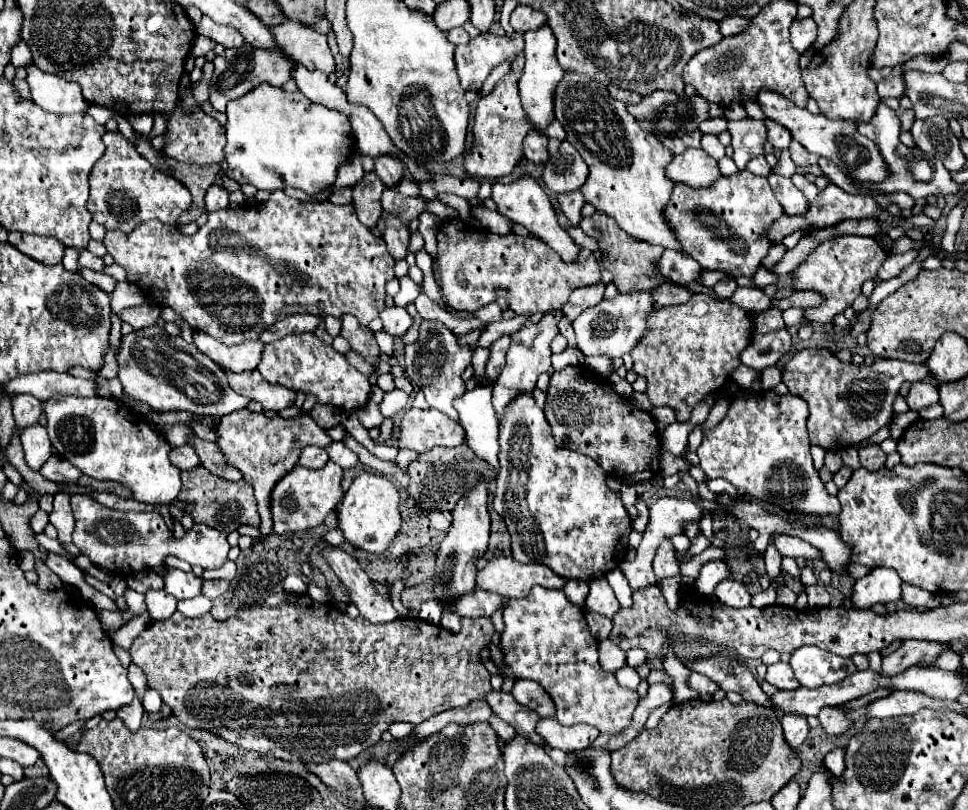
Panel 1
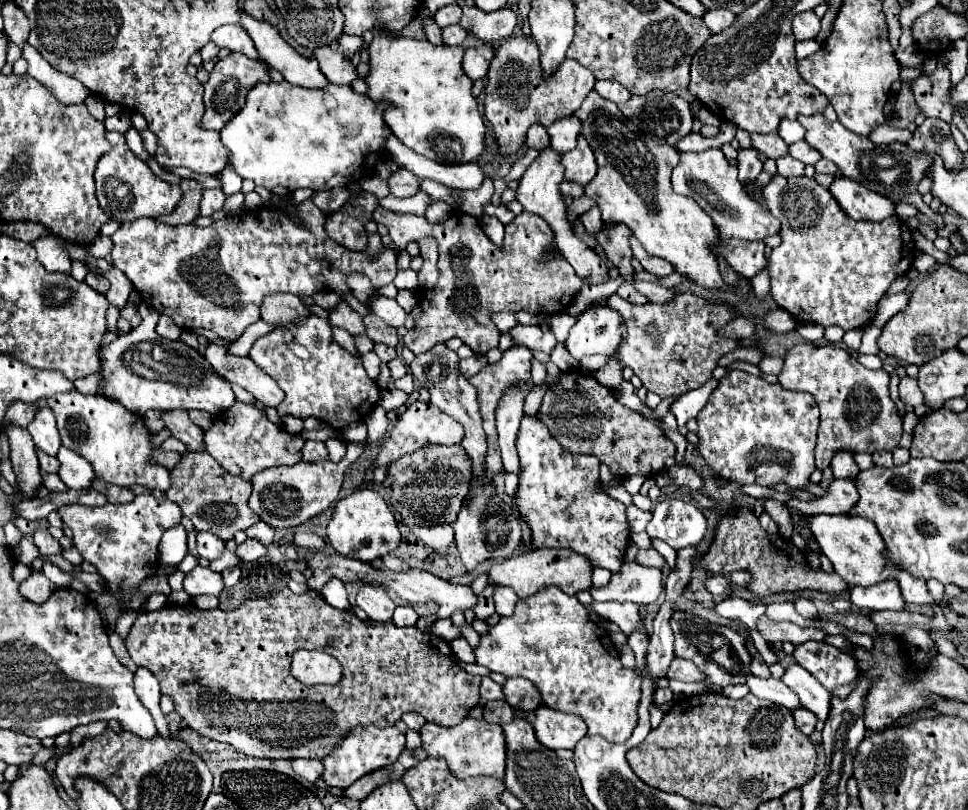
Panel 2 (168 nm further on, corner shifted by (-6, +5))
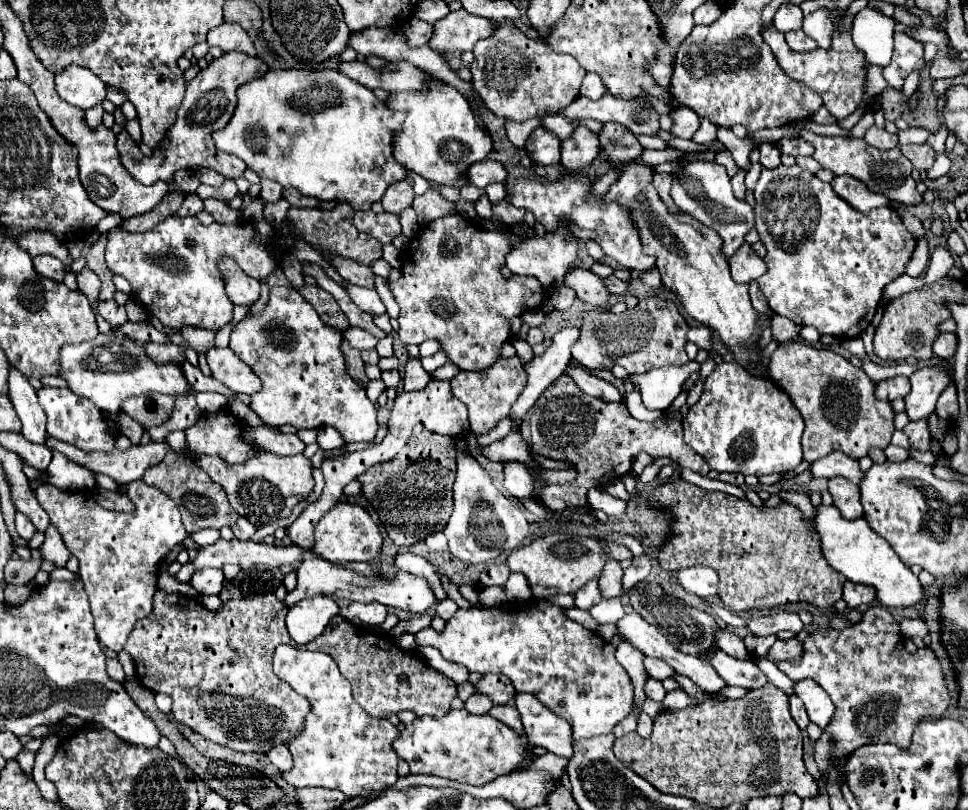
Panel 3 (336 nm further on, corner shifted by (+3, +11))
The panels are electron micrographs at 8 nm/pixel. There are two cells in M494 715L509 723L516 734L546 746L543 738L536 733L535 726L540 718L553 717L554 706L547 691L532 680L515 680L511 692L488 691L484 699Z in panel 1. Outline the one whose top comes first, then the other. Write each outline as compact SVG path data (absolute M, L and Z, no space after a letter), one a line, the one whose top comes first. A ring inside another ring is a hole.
M515 680L511 689L512 698L516 703L527 707L527 710L536 711L540 718L553 717L554 706L547 691L532 680Z
M488 691L484 699L488 706L491 707L494 715L498 715L509 723L516 734L523 736L525 739L534 742L536 745L546 746L543 738L536 733L535 726L539 722L540 716L536 711L527 710L527 707L516 703L512 698L511 692L505 691Z

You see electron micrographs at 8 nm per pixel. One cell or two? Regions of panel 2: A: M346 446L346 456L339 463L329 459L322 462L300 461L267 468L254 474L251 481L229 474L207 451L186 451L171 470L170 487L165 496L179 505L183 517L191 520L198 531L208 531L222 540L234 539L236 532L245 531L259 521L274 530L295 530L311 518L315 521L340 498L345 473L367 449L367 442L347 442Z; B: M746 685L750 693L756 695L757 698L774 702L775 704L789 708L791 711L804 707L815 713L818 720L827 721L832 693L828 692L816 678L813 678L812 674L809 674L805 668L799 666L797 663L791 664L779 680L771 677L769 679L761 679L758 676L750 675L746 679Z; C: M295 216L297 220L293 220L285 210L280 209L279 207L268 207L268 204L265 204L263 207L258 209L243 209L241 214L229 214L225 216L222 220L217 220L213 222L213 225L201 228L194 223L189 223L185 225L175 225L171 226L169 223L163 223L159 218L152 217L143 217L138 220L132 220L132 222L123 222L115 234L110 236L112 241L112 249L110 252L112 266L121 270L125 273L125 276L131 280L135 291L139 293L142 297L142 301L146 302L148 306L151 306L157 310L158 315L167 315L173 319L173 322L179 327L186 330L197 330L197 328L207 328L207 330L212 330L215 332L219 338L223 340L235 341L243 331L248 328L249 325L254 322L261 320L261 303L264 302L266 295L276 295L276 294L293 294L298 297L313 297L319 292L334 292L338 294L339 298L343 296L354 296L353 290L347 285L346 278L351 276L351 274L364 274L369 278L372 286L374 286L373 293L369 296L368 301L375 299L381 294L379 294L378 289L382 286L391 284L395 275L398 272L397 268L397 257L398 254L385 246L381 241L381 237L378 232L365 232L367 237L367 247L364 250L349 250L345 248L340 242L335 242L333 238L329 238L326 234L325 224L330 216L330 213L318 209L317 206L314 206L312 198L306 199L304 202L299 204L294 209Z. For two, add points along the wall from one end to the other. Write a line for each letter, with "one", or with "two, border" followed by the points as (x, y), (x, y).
A: two, border (251, 481), (252, 489), (247, 505), (261, 520)
B: two, border (780, 681), (797, 696), (802, 706)
C: one

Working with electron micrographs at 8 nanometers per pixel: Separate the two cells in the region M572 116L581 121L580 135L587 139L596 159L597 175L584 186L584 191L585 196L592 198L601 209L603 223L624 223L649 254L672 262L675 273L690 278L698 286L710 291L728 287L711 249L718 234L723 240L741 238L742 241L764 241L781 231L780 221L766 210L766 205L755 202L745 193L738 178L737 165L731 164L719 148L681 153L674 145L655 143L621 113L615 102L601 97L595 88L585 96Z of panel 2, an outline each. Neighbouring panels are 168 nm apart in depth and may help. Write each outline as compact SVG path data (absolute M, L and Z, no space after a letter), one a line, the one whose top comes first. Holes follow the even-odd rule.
M595 88L585 96L581 106L577 107L572 116L581 121L580 135L587 139L596 159L597 175L584 186L584 191L585 196L592 198L598 209L601 209L603 223L624 223L649 254L672 262L675 273L681 273L698 286L710 291L725 290L728 284L721 277L718 260L714 258L711 249L719 234L713 219L693 201L693 198L677 194L672 188L671 173L676 168L682 153L674 145L658 144L646 137L638 126L621 113L615 102L601 97Z
M707 148L703 152L682 152L671 173L674 192L693 198L697 205L713 219L714 226L723 240L741 238L742 241L764 241L779 234L781 223L772 216L766 205L761 205L743 190L738 178L738 167L731 164L719 148Z

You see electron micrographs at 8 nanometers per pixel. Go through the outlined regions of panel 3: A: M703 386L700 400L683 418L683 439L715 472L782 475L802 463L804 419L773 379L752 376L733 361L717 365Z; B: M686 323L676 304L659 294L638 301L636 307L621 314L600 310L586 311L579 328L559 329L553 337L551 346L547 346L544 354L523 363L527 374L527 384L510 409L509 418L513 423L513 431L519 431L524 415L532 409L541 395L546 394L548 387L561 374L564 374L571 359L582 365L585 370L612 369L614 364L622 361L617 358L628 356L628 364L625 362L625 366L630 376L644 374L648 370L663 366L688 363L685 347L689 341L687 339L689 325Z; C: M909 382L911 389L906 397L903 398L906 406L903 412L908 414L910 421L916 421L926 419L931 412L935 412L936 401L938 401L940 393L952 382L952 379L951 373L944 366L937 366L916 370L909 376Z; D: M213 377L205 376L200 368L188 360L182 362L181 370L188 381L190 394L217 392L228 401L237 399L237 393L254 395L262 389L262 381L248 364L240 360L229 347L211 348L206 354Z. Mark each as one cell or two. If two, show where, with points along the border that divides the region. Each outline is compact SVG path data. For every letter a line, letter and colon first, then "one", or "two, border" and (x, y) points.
A: one
B: two, border (579, 328), (577, 338), (570, 346), (571, 358)
C: one
D: two, border (212, 377), (216, 377), (236, 393)

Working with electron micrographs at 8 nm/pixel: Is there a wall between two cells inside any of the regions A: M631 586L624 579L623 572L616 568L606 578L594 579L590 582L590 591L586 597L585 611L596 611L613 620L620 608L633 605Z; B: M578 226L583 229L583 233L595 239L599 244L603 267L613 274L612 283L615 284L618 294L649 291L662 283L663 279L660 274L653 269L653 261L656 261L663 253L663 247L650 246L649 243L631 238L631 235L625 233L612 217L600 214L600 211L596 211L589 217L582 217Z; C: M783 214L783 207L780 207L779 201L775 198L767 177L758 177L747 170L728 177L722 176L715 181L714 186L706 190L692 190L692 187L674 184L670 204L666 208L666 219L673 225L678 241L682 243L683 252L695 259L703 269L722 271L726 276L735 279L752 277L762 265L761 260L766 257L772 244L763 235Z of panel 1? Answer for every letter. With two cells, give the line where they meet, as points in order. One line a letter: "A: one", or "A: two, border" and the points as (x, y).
A: two, border (606, 577), (608, 585), (621, 607)
B: one
C: one

